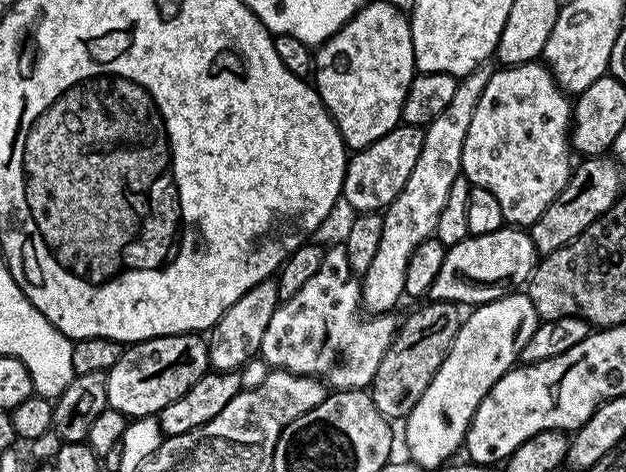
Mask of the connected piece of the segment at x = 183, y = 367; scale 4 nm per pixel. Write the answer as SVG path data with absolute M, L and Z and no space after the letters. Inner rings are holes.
M194 332L158 336L124 347L117 366L107 371L107 406L128 418L155 416L169 402L177 402L209 371L207 340Z

